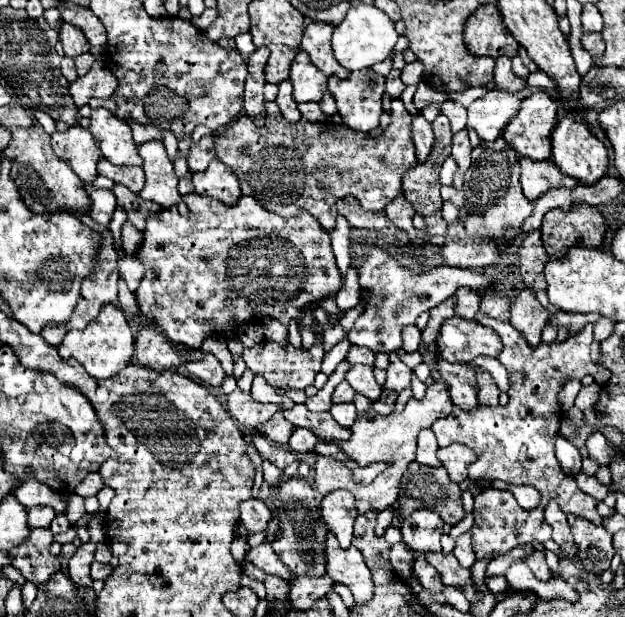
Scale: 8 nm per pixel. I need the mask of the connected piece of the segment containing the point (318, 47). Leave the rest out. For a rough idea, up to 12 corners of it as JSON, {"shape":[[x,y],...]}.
{"shape":[[310,22],[300,48],[326,76],[348,78],[332,54],[334,28]]}

